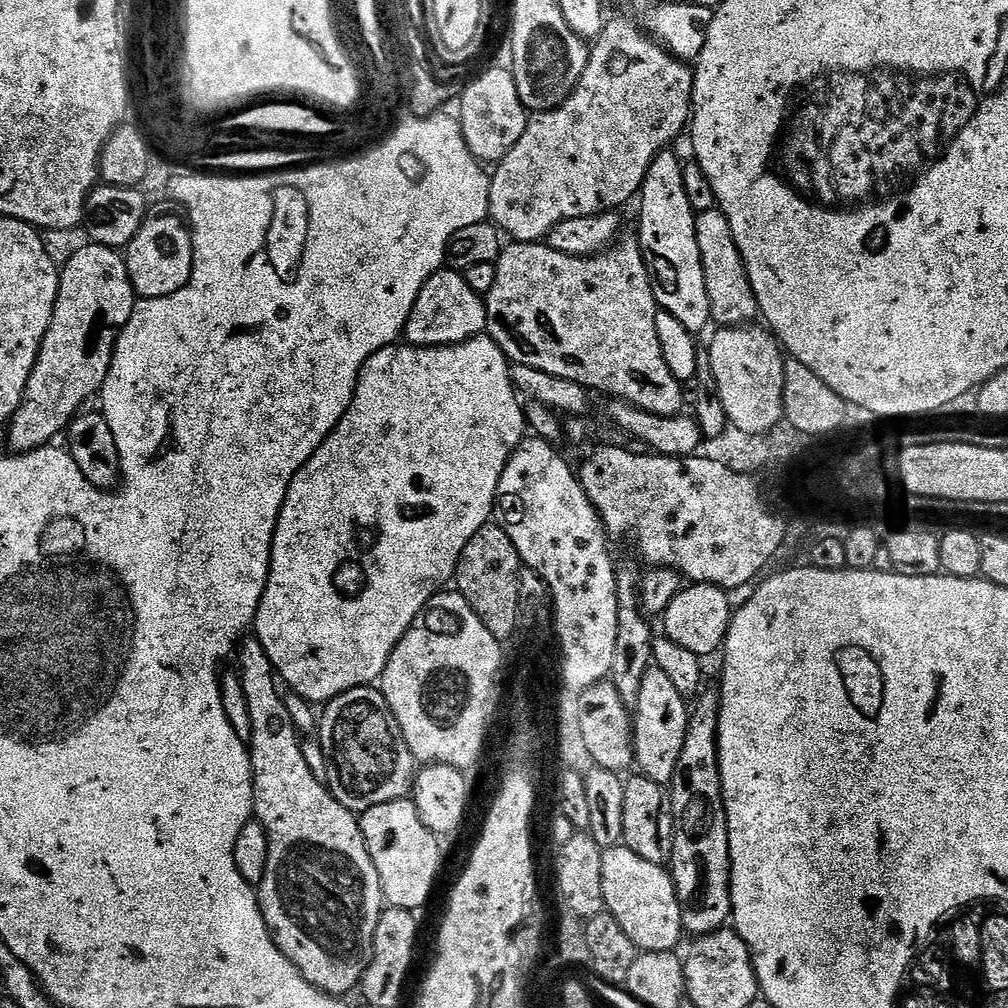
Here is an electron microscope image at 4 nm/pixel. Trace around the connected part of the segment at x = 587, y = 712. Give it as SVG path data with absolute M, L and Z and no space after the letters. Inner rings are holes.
M603 680L602 682L598 682L594 686L590 686L586 691L579 693L578 696L578 740L582 745L583 751L584 748L588 751L588 756L592 759L591 763L598 768L605 768L606 770L610 770L611 772L618 772L621 774L627 773L626 770L629 767L630 769L634 764L634 716L630 711L629 705L626 705L622 702L622 698L618 698L618 690L614 690L614 686L612 685L611 680Z

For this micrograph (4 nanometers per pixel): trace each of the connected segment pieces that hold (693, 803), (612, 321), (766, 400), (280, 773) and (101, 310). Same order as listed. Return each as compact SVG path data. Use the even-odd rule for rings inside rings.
M715 691L704 692L700 701L691 705L682 754L678 754L678 766L674 766L670 785L674 818L670 871L685 933L693 932L692 936L696 938L725 927L732 915L732 859L720 781L719 725L719 695Z
M626 236L596 256L562 254L544 242L505 243L495 263L494 286L486 297L486 332L512 364L570 378L570 382L578 382L593 393L605 392L605 397L624 400L650 414L679 416L685 407L681 381L670 374L670 366L662 358L662 346L658 346L658 305L652 293L652 279L639 239Z
M741 326L739 328L721 327L720 332L710 341L710 366L713 367L714 381L717 382L718 398L725 408L727 423L750 435L770 432L778 422L784 420L784 361L782 345L767 327Z
M245 635L244 639L238 645L238 656L240 652L240 680L238 686L244 691L245 705L249 707L250 726L252 727L252 739L250 741L250 755L252 757L252 802L254 805L255 819L259 820L261 826L266 830L266 838L270 842L270 854L266 862L266 874L264 880L258 885L258 896L260 907L264 909L264 914L271 929L272 940L290 958L293 966L299 970L305 978L318 990L328 992L332 996L341 998L347 997L347 992L356 992L360 987L360 982L364 978L364 971L368 969L368 961L372 955L372 939L376 933L375 927L368 926L364 928L364 919L368 916L368 908L372 908L377 903L381 903L380 878L378 869L374 868L374 862L366 850L364 835L360 829L360 822L357 813L351 812L346 806L342 806L328 790L327 784L318 782L314 774L310 772L310 767L306 764L300 749L302 736L296 730L294 722L290 720L286 712L286 706L283 704L282 688L278 683L276 668L270 662L266 650L260 645L260 641L255 635Z
M89 242L84 249L78 250L69 261L60 268L60 289L50 318L50 326L40 344L40 353L30 382L26 382L24 400L18 406L6 425L7 447L13 453L33 452L49 447L56 435L63 433L72 423L73 416L85 407L84 400L97 395L104 387L108 371L112 365L112 355L116 349L116 340L126 326L130 314L138 303L134 286L130 282L128 267L124 256L115 248Z

